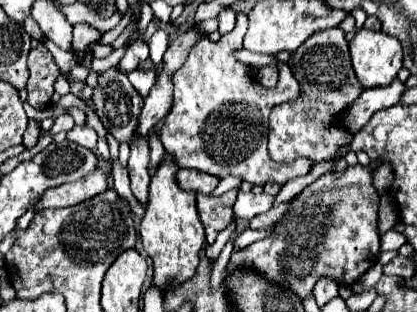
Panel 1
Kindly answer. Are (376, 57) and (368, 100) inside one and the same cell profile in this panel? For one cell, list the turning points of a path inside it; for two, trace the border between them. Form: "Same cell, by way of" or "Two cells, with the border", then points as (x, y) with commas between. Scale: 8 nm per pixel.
Two cells, with the border (364, 90), (372, 89), (373, 87), (384, 87), (390, 85), (397, 78)

